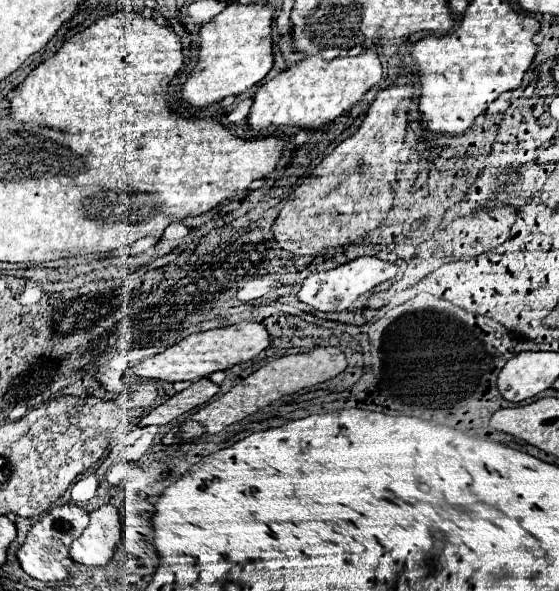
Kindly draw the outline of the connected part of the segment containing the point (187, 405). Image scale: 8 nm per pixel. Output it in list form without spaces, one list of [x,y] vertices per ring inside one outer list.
[[[202,378],[198,382],[194,382],[190,388],[178,392],[176,396],[172,396],[170,400],[166,400],[162,406],[154,408],[148,416],[144,416],[140,420],[140,426],[150,426],[150,424],[168,424],[172,422],[174,418],[178,418],[180,414],[186,414],[190,410],[196,410],[200,406],[204,406],[206,402],[210,402],[216,394],[218,394],[218,386],[208,380],[208,378]]]

